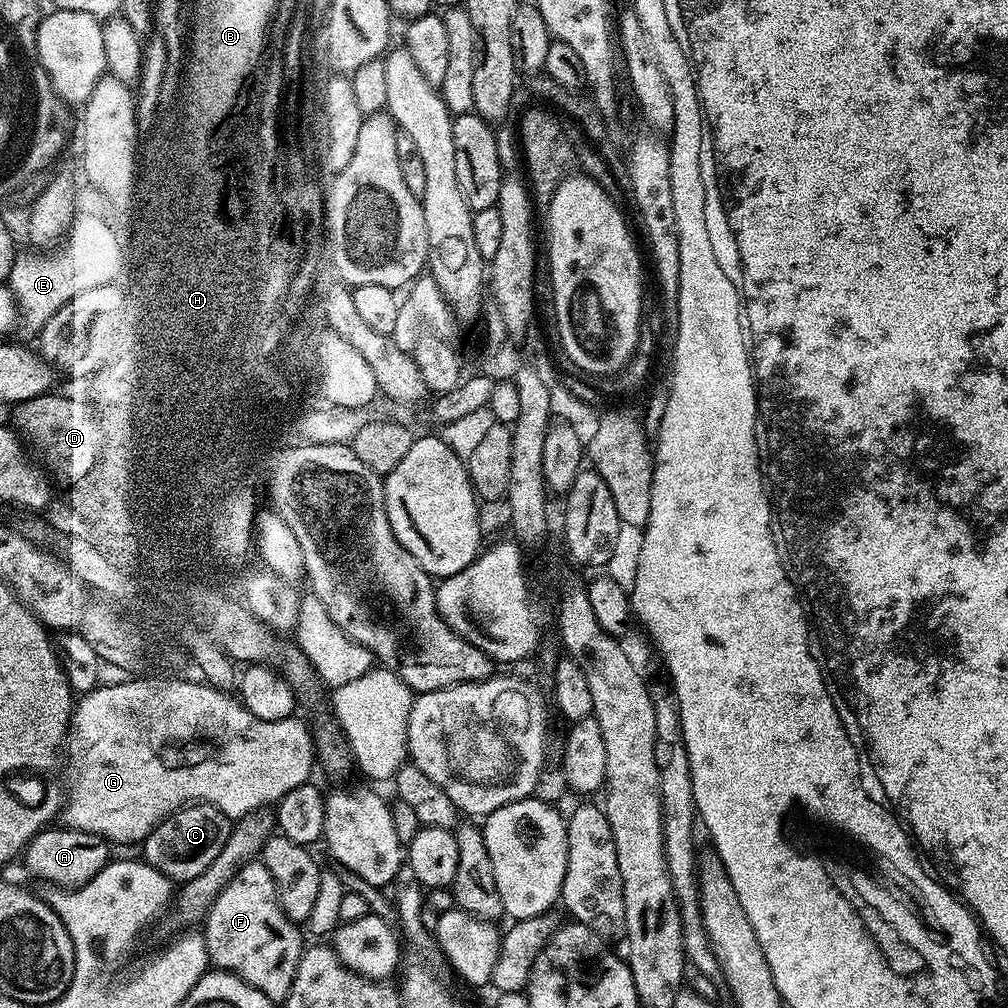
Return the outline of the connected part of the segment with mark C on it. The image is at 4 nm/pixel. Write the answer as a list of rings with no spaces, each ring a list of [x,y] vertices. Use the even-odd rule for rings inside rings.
[[[192,802],[183,808],[176,809],[142,841],[142,849],[144,848],[142,856],[147,864],[154,866],[162,874],[166,874],[173,882],[193,880],[204,873],[206,866],[210,866],[210,862],[214,862],[214,858],[218,858],[218,854],[222,854],[222,846],[226,846],[226,838],[232,833],[232,830],[233,825],[228,817],[223,816],[213,804]]]

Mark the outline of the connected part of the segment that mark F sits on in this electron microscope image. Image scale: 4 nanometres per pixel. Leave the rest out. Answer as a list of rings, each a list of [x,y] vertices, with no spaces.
[[[256,858],[241,864],[207,912],[208,921],[202,925],[202,931],[211,967],[221,972],[234,972],[250,986],[262,990],[266,998],[283,1002],[290,994],[306,940],[301,929],[281,911],[270,870]]]

